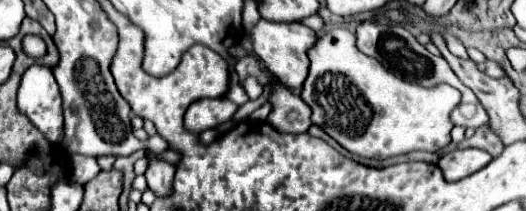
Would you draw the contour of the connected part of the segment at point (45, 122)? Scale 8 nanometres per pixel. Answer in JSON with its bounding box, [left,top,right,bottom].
[18,65,62,143]

